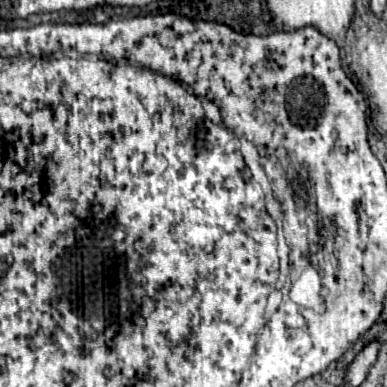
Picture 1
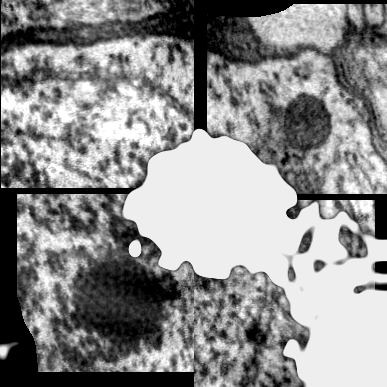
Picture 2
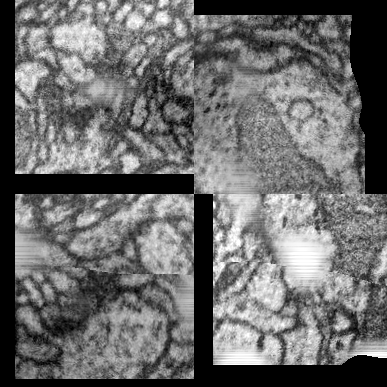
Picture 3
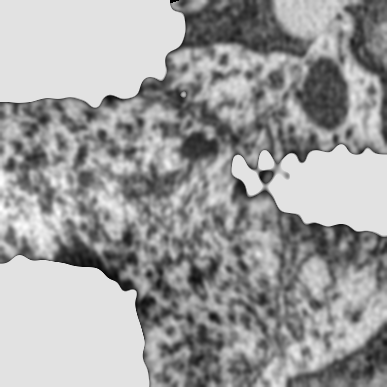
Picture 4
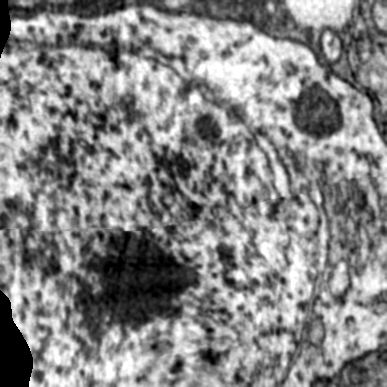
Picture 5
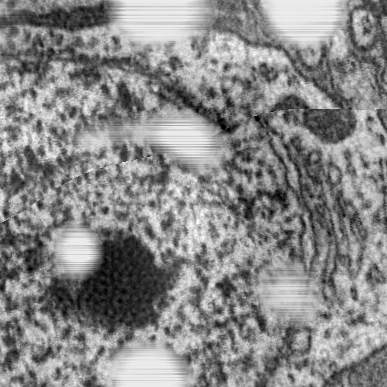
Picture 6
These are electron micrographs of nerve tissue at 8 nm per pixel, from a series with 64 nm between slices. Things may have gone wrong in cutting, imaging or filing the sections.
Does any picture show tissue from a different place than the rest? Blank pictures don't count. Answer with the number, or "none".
3

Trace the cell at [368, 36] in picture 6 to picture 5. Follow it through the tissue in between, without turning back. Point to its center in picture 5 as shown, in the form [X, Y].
[383, 11]

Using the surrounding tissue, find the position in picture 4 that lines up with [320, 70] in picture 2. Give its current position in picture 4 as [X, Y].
[344, 30]

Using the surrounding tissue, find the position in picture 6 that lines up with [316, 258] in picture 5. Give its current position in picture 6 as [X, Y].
[299, 258]

